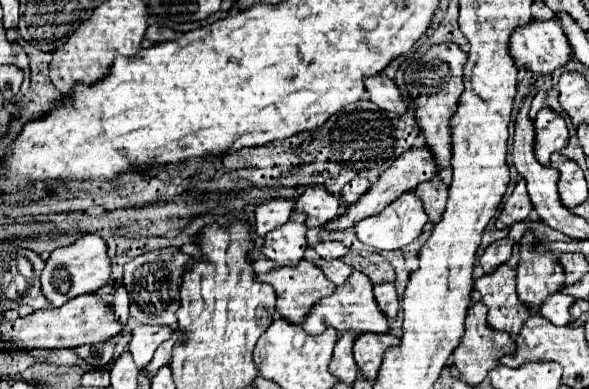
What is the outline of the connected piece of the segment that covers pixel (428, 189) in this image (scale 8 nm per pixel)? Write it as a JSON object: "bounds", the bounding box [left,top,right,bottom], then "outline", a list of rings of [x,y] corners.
{"bounds":[414,178,448,224],"outline":[[[432,178],[432,180],[424,182],[424,184],[420,184],[414,194],[418,194],[418,198],[422,198],[424,212],[428,214],[430,222],[436,224],[442,218],[442,212],[446,208],[448,186],[440,178]]]}

